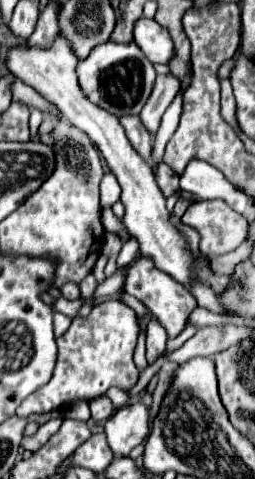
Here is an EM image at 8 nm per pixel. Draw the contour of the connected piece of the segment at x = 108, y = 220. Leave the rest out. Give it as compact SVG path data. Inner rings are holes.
M106 208L101 213L101 221L106 231L118 234L123 241L130 238L130 233L127 228L122 224L111 208Z

